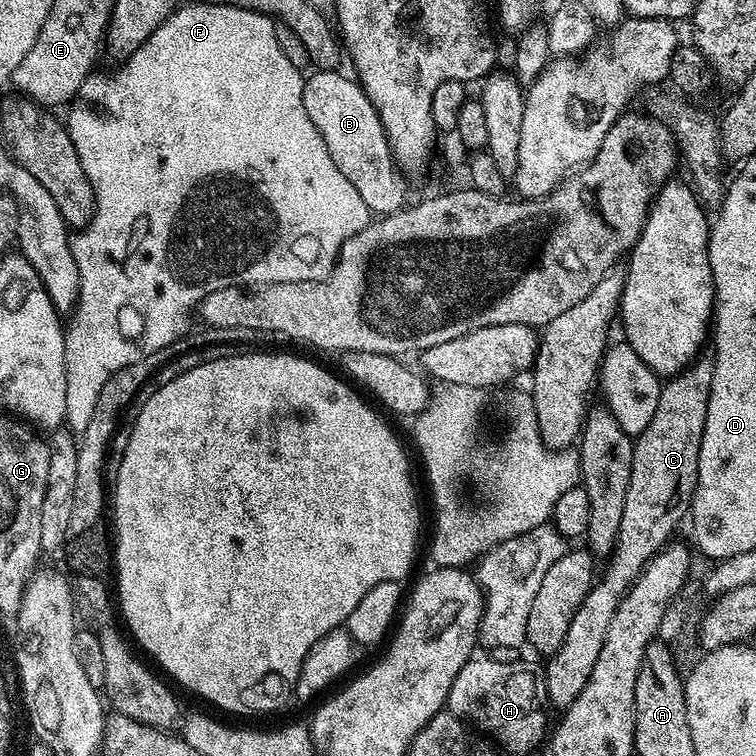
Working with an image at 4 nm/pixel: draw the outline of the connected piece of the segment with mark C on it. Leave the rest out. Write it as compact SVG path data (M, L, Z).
M697 358L692 361L691 364L688 365L688 367L682 369L681 372L679 372L676 376L669 376L667 379L663 381L662 387L660 389L660 393L658 394L658 410L654 410L654 418L650 418L650 426L646 426L646 430L642 430L642 434L638 437L635 437L633 446L632 446L632 465L630 466L630 486L626 486L626 506L622 510L622 526L618 526L618 538L616 539L616 545L614 546L614 550L612 551L612 555L607 557L606 564L608 564L608 569L605 570L604 573L599 573L598 579L593 583L592 589L588 591L586 594L586 598L582 602L582 606L578 606L578 614L574 614L574 619L570 622L570 630L566 630L566 638L562 642L562 646L558 646L558 650L553 656L547 657L546 663L548 664L546 666L543 665L542 671L544 673L544 681L546 682L546 690L548 691L548 698L549 701L553 705L556 704L558 706L557 709L563 710L568 707L568 705L572 704L574 702L574 698L578 698L578 694L582 694L582 686L586 686L586 682L590 678L590 670L594 670L594 662L598 662L598 654L602 651L602 642L606 642L606 630L610 630L610 621L614 619L614 610L619 606L620 599L625 596L625 594L628 592L628 589L632 587L633 584L636 583L636 580L640 577L640 573L643 572L644 567L648 565L649 560L652 559L653 556L656 555L657 552L660 551L661 548L665 547L673 539L672 531L675 530L676 527L679 526L680 523L685 523L686 517L689 515L690 509L692 507L692 499L694 498L694 490L696 489L696 483L698 482L698 450L702 446L702 430L706 426L706 410L708 409L708 403L710 402L710 382L714 378L714 366L712 365L711 359L708 358Z

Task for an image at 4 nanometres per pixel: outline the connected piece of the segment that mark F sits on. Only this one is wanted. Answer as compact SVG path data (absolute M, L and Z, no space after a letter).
M211 2L187 4L177 8L162 26L158 26L148 41L138 46L138 50L134 50L134 54L117 67L120 69L113 76L88 76L80 87L79 99L67 109L66 127L70 142L74 142L74 150L78 150L78 162L82 162L82 170L86 170L86 178L96 199L92 221L71 237L74 262L78 262L80 287L75 309L70 316L72 325L69 323L64 333L64 424L72 434L86 430L94 415L94 406L98 403L98 394L102 394L102 386L106 386L110 374L118 374L122 366L130 366L143 356L163 348L172 348L175 340L188 328L188 315L191 312L193 315L202 301L214 294L214 290L229 286L263 286L321 279L335 266L340 247L370 223L370 213L361 195L334 166L322 134L306 114L306 107L303 106L305 77L282 54L275 38L276 24L272 17L238 6L214 6Z

